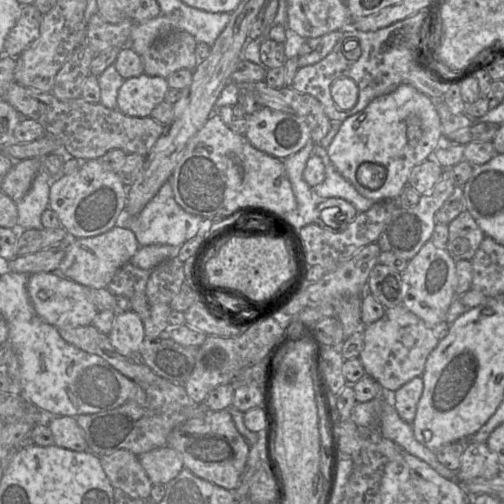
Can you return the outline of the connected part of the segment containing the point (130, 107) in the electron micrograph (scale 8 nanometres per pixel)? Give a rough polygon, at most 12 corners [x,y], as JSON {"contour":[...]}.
{"contour":[[166,78],[125,79],[117,109],[149,117],[169,90]]}

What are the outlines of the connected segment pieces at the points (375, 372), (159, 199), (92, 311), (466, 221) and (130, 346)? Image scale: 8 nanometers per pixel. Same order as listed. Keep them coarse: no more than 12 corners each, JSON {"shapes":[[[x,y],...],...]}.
{"shapes":[[[404,305],[365,327],[358,358],[394,393],[439,341]],[[166,181],[139,214],[123,210],[115,227],[140,246],[179,248],[203,217],[186,212]],[[57,272],[31,274],[38,316],[57,329],[92,325],[87,287]],[[467,210],[448,224],[446,250],[471,260],[486,237]],[[118,312],[108,337],[121,354],[139,354],[143,320]]]}

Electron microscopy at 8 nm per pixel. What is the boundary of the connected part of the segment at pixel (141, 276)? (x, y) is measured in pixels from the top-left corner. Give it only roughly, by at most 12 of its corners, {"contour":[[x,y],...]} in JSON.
{"contour":[[128,262],[106,289],[128,299],[146,294],[151,270]]}

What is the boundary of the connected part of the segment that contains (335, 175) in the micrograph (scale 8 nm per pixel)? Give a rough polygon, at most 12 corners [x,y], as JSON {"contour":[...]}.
{"contour":[[314,144],[325,179],[312,187],[321,198],[341,198],[358,213],[374,202],[362,196],[331,162],[325,148]]}

